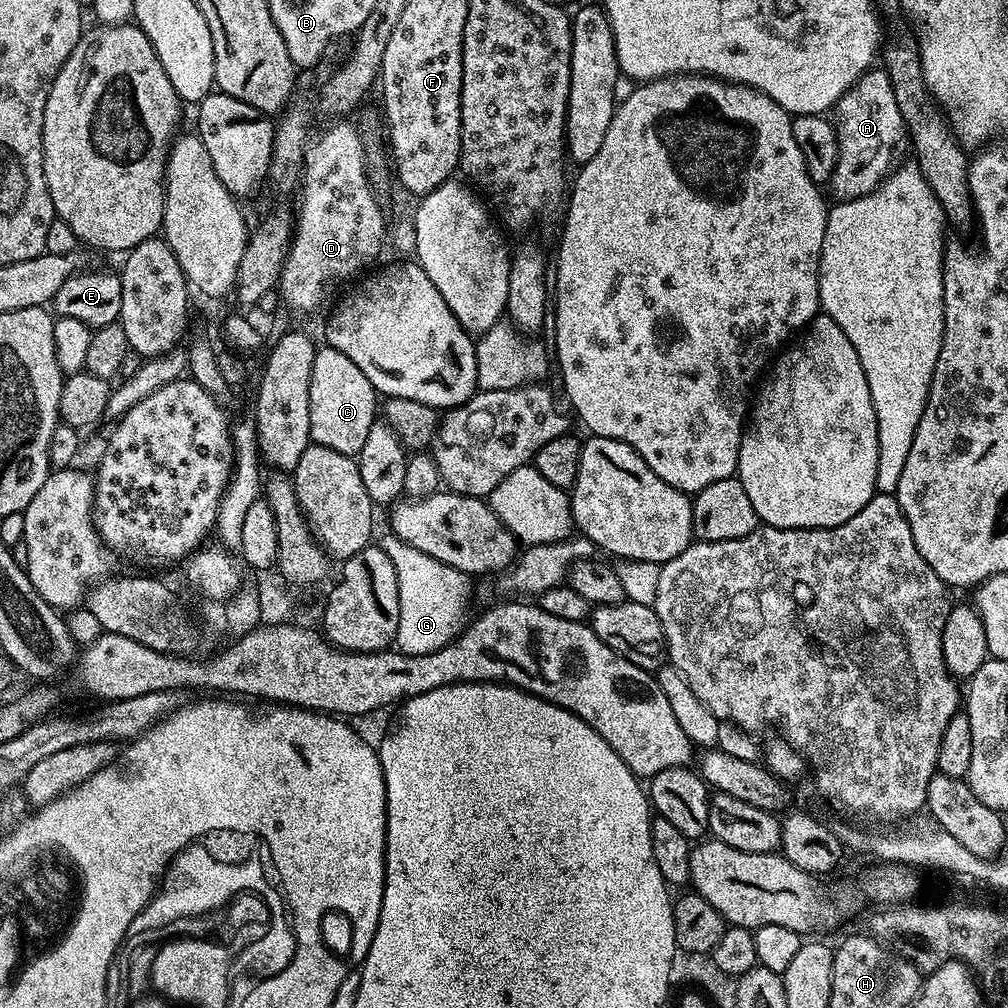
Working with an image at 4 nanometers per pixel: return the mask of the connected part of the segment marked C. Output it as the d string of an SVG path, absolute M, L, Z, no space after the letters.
M327 346L317 347L314 370L310 374L310 434L312 443L330 446L338 454L353 458L359 456L370 426L378 420L378 393L376 387L350 362L342 350Z

